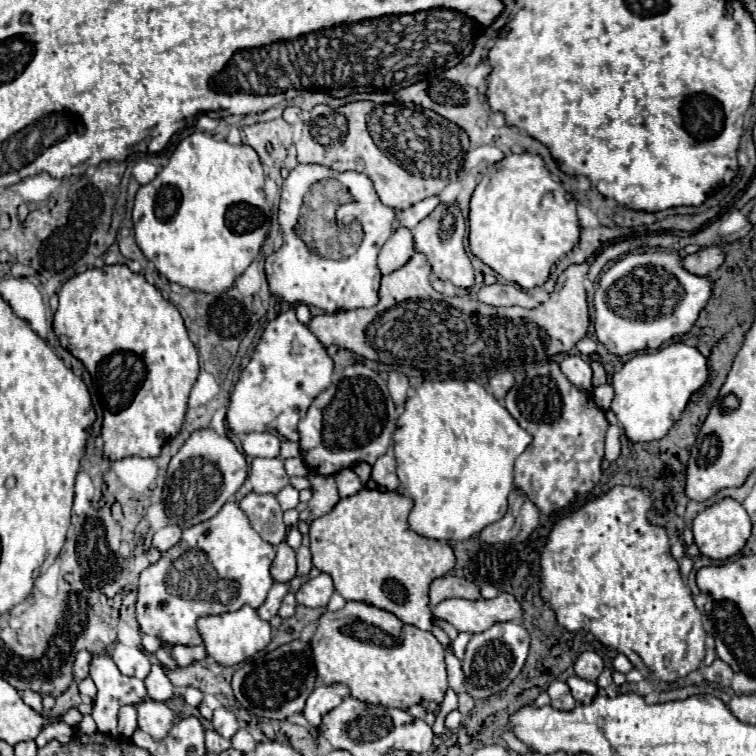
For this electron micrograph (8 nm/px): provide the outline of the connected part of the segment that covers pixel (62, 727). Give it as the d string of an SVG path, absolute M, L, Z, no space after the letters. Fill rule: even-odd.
M52 722L52 724L46 724L40 734L36 736L36 744L38 748L46 746L50 740L58 740L62 746L68 744L70 740L74 738L74 728L70 728L66 722Z

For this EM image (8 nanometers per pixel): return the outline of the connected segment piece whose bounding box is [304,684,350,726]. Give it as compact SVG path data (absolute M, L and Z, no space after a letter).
M318 684L310 698L306 700L304 716L312 726L320 724L320 716L324 712L330 712L336 704L340 704L348 696L348 686L346 684Z

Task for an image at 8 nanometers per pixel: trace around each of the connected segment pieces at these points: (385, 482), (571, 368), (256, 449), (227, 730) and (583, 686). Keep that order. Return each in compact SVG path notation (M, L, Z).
M392 452L380 456L380 460L374 464L372 480L378 482L380 486L384 486L386 490L396 490L400 486L400 480L396 476L396 460L394 460Z
M566 356L560 362L562 372L584 392L592 392L592 370L590 364L582 356Z
M250 432L242 438L242 448L252 458L276 458L280 456L280 438L272 432Z
M218 708L218 710L214 710L212 726L214 726L214 730L216 730L220 736L224 736L224 738L230 740L230 738L236 734L236 730L238 730L238 720L236 720L236 716L234 716L230 710Z
M572 676L568 678L568 686L572 690L572 696L580 702L580 704L590 704L596 694L598 694L598 686L594 682L588 682L588 680L580 680L578 676Z

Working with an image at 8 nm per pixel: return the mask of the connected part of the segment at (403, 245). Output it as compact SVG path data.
M396 230L394 236L388 238L384 248L380 250L378 256L378 268L382 274L390 274L398 268L402 268L414 252L414 242L412 242L412 232L410 230Z

